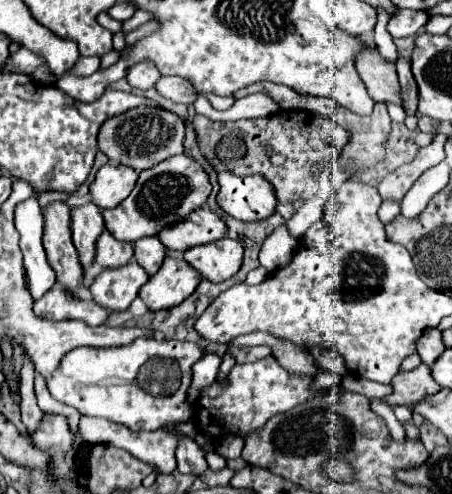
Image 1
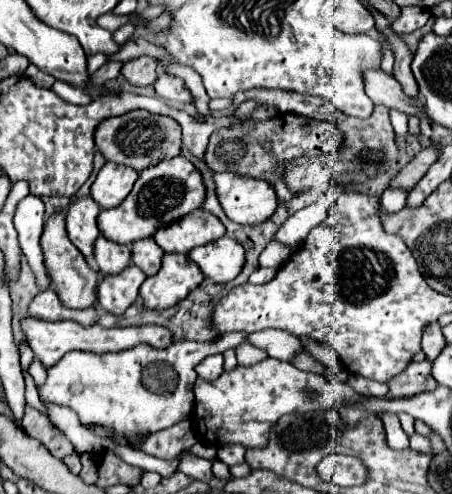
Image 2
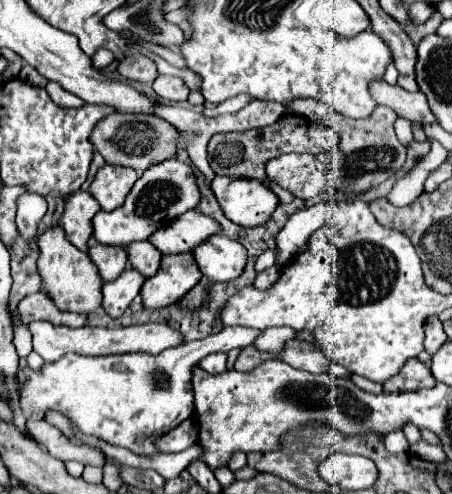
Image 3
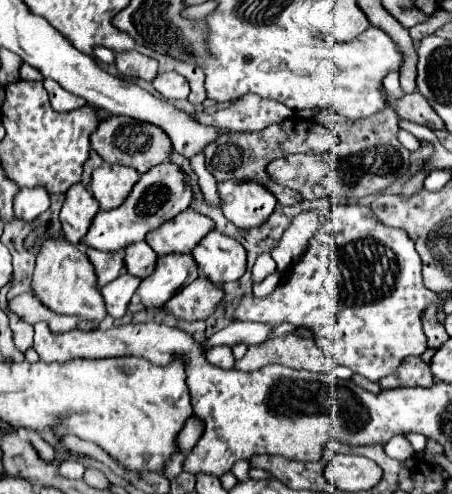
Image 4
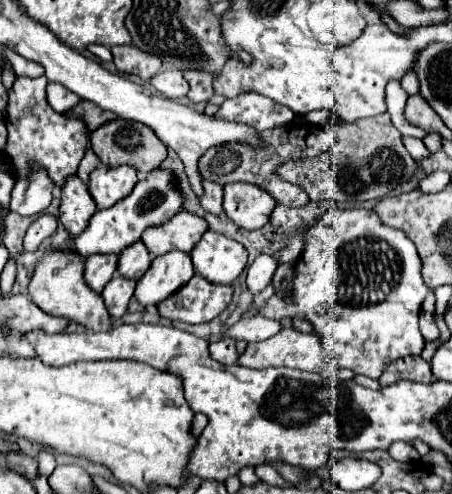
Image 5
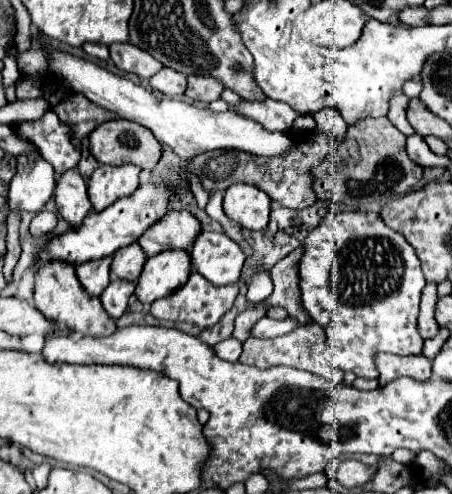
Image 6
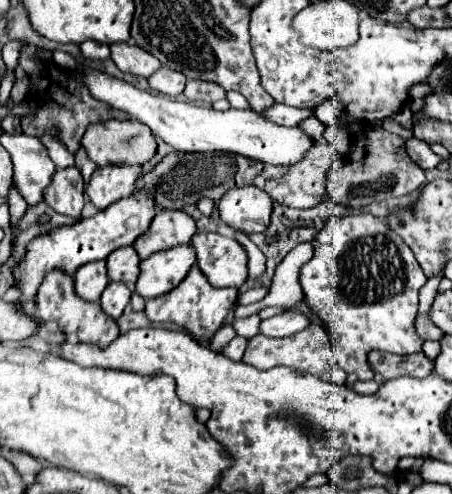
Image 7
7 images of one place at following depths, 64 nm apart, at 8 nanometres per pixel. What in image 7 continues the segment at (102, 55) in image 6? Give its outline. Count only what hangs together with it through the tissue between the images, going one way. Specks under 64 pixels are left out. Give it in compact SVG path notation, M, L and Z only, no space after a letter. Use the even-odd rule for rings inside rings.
M86 40L80 44L80 58L82 60L106 60L110 58L110 48L108 44Z

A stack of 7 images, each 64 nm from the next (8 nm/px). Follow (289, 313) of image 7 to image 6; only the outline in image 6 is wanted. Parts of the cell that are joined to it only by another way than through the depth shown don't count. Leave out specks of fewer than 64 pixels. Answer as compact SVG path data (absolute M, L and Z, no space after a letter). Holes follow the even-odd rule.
M262 318L258 320L258 324L252 328L252 336L258 338L274 338L274 336L284 336L292 330L296 330L300 326L300 322L296 318L284 318L284 320L272 320L272 318Z

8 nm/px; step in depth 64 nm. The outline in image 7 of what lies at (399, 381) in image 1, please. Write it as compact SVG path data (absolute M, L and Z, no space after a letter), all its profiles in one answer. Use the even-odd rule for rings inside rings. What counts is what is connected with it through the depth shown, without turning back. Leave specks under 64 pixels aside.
M372 350L368 354L368 362L370 366L380 372L386 380L392 378L400 378L400 376L416 376L416 378L424 378L434 370L434 362L426 358L424 352L416 352L416 354L390 354L390 352L380 352L380 350Z

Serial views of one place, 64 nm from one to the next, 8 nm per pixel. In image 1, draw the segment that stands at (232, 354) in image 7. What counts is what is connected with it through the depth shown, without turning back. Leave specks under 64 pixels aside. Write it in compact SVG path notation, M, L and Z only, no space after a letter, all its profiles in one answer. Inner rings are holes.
M208 354L208 356L204 356L204 360L196 362L196 366L192 368L192 386L188 392L190 404L194 404L198 400L198 394L204 386L210 386L216 380L216 376L220 372L220 364L222 364L222 358L218 354Z

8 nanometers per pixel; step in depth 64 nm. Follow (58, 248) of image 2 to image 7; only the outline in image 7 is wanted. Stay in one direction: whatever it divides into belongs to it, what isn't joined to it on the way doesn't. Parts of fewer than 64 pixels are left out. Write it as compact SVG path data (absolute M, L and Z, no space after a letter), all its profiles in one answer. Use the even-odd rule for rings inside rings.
M60 270L46 274L46 278L38 290L38 296L36 296L36 316L42 318L44 322L56 322L60 332L64 332L66 336L76 334L78 342L94 344L98 348L106 348L120 336L116 320L106 316L98 302L86 302L86 300L78 298L74 292L74 278L66 276Z

